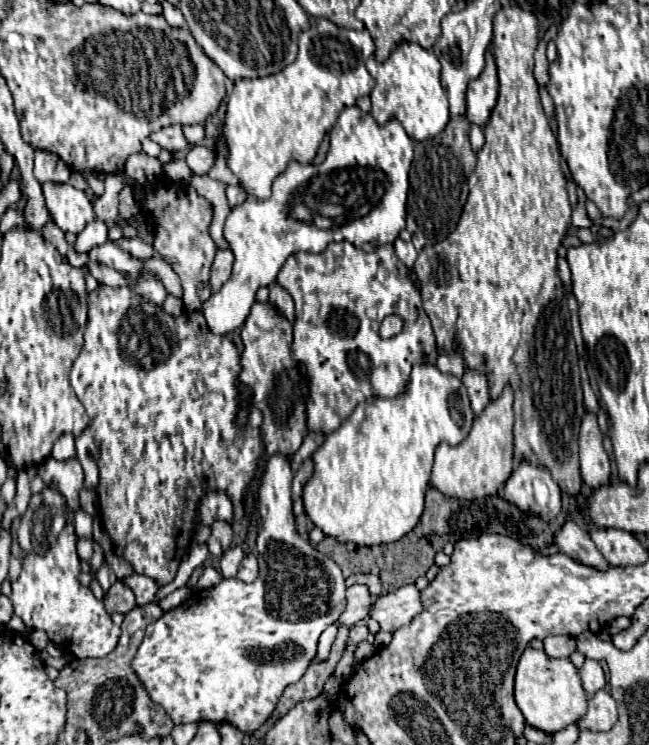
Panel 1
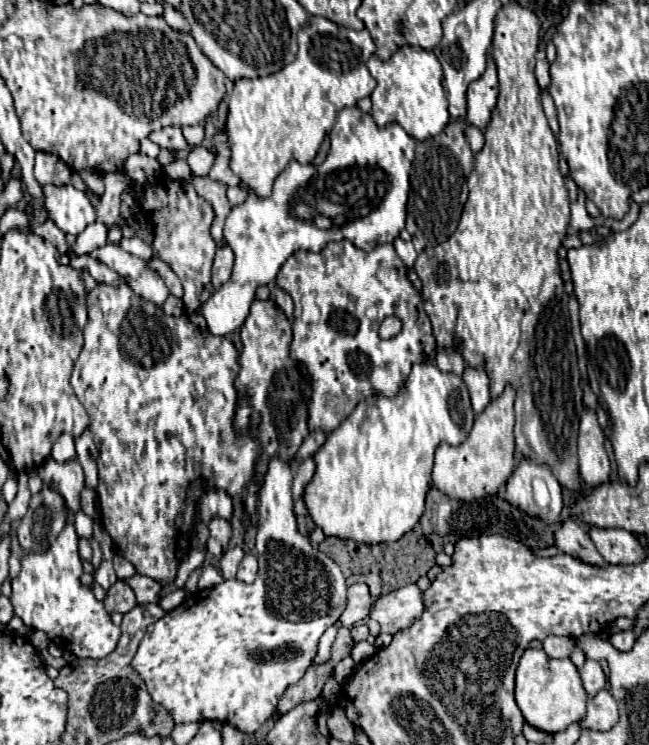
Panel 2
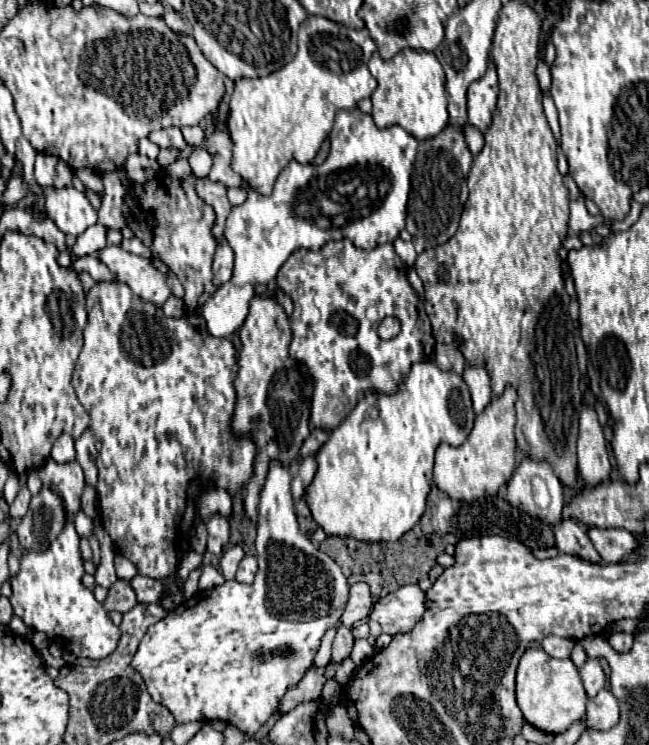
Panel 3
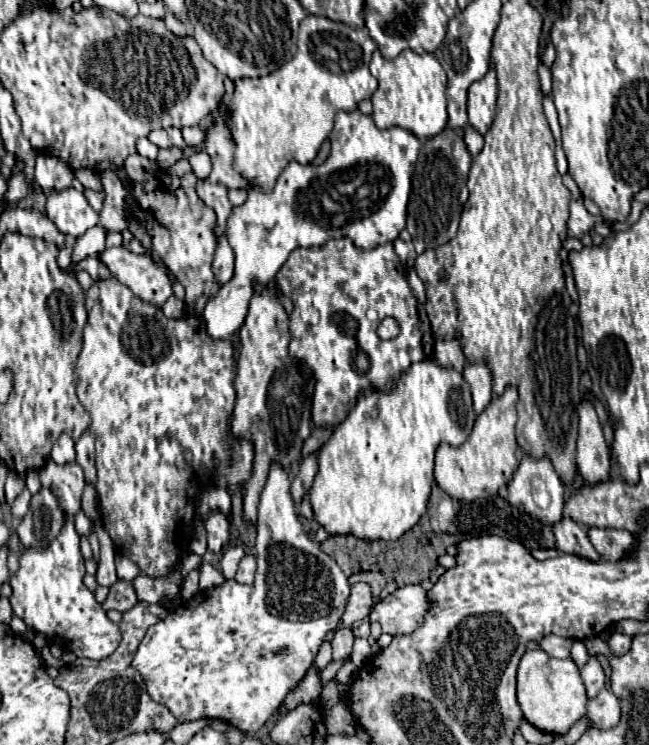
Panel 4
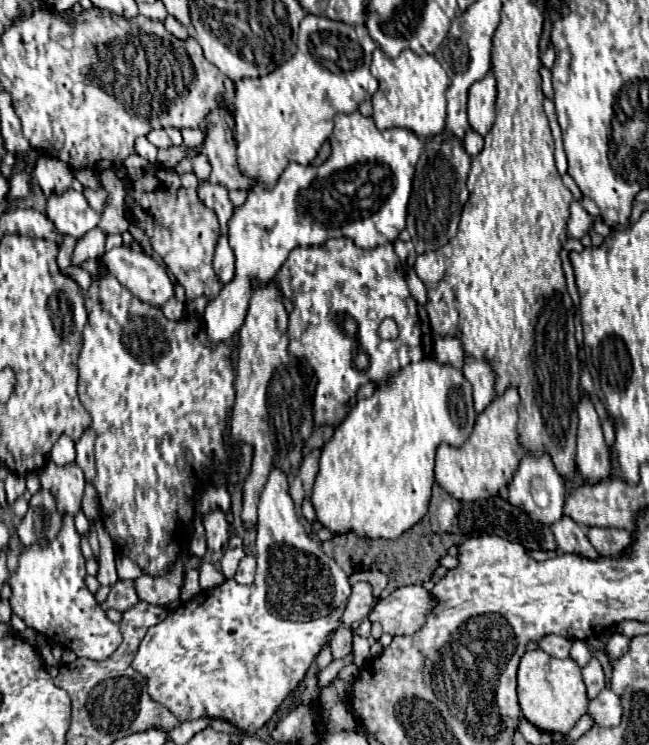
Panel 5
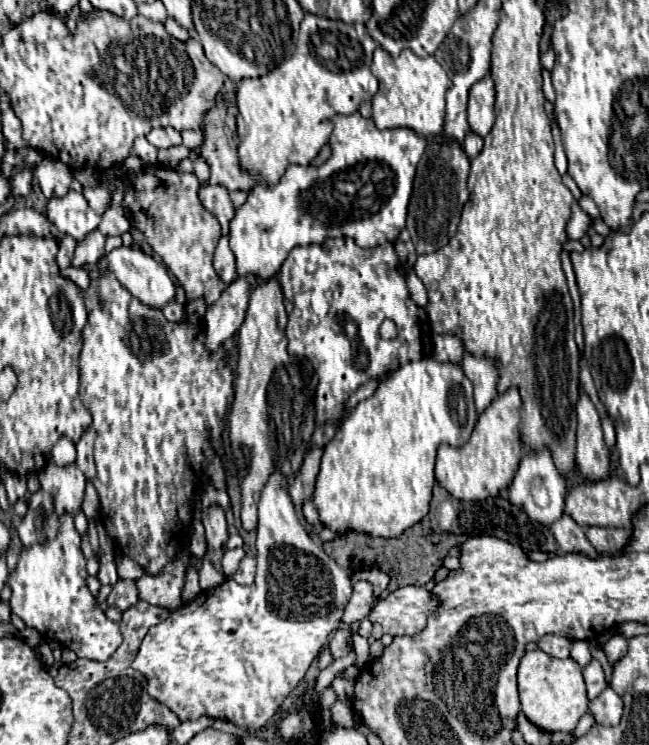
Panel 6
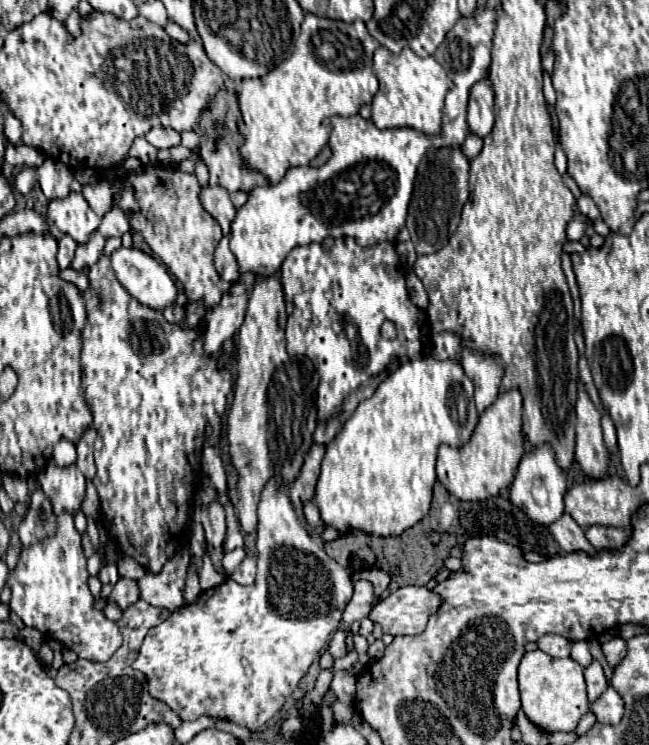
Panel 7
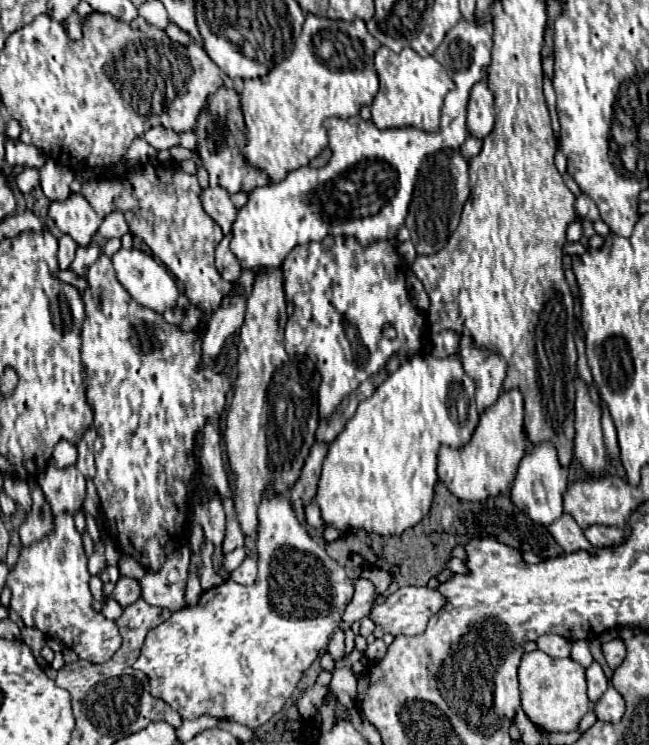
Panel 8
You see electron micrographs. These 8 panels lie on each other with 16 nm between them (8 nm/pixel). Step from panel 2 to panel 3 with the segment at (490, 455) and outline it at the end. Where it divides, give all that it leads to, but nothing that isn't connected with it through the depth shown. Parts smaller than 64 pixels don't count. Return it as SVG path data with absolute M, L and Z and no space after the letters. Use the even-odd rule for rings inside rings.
M506 386L504 394L494 398L482 414L476 416L474 428L468 436L468 440L454 448L440 444L436 450L436 464L434 464L434 484L446 492L454 500L472 502L486 496L496 496L502 486L508 484L512 478L512 472L516 470L516 390L512 386Z

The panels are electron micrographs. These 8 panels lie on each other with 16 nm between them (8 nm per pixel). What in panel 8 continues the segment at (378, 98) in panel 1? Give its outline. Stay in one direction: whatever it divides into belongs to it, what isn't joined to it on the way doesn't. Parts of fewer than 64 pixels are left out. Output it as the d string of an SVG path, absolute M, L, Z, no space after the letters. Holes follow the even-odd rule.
M382 46L380 52L376 52L376 74L380 76L380 90L370 110L372 122L378 128L416 126L426 132L436 132L440 126L444 96L454 90L456 84L434 56L420 56L412 48L392 52L390 48Z

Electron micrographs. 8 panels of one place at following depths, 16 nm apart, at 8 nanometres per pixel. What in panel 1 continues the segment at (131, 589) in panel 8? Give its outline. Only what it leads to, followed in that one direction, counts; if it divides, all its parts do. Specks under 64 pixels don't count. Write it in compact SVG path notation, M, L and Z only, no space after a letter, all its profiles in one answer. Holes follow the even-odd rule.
M118 580L116 584L110 586L110 590L106 592L106 598L104 598L104 606L106 606L106 612L112 614L112 612L130 612L134 606L136 606L136 598L132 596L132 590L122 582Z

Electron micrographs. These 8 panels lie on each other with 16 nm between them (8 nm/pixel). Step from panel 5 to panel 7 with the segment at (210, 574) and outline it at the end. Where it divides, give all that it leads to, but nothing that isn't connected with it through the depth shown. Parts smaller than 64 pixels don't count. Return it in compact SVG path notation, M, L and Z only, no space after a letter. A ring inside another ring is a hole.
M206 542L204 546L204 566L202 566L202 572L200 572L200 586L202 590L210 590L210 588L216 588L224 582L224 576L220 572L214 572L214 566L212 566L212 560L210 560L210 554L212 554L212 546Z

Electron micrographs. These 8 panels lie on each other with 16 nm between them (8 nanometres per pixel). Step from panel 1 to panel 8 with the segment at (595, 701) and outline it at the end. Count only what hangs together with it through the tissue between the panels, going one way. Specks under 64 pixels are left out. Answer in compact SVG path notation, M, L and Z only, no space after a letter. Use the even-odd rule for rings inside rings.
M608 686L608 690L604 692L604 696L596 702L594 710L596 710L596 716L598 716L600 722L612 722L612 724L616 724L622 718L624 710L626 710L624 696L614 686Z

